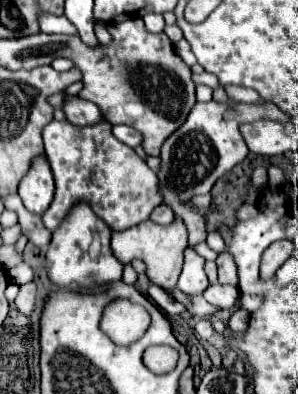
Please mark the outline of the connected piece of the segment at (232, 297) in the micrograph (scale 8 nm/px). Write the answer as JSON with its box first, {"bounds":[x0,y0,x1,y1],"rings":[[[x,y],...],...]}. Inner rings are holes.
{"bounds":[204,284,238,310],"rings":[[[212,284],[206,288],[204,292],[204,298],[222,308],[222,310],[232,310],[236,308],[236,302],[238,302],[238,288],[236,286],[222,286],[222,284]]]}

